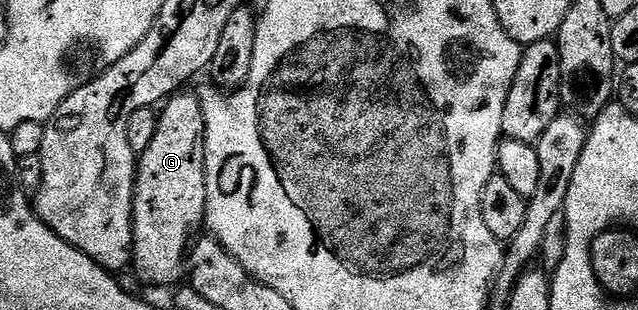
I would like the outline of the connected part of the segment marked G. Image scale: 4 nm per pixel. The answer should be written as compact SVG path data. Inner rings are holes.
M180 91L167 98L158 110L157 135L149 147L138 154L135 166L135 198L133 199L133 247L131 259L133 272L147 285L178 286L185 277L185 262L192 244L191 228L202 226L207 215L207 180L203 162L203 136L205 119L198 96L193 92Z

